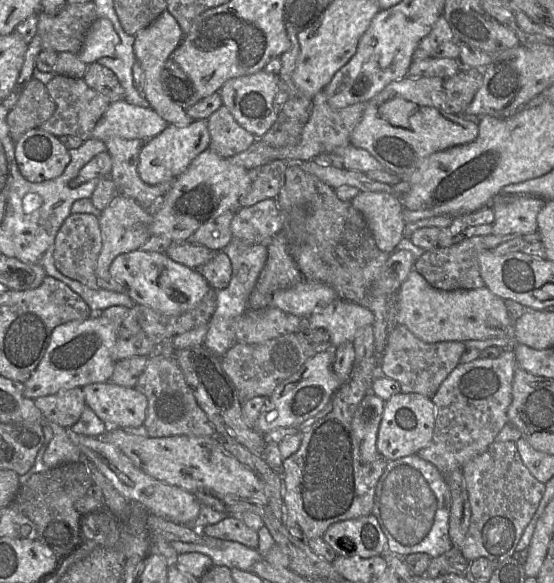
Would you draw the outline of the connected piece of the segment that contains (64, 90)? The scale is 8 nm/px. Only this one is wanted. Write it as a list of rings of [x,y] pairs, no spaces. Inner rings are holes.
[[[55,74],[46,88],[55,103],[55,111],[40,128],[57,137],[77,136],[84,141],[92,138],[93,129],[109,107],[110,100],[89,87],[84,78]]]

